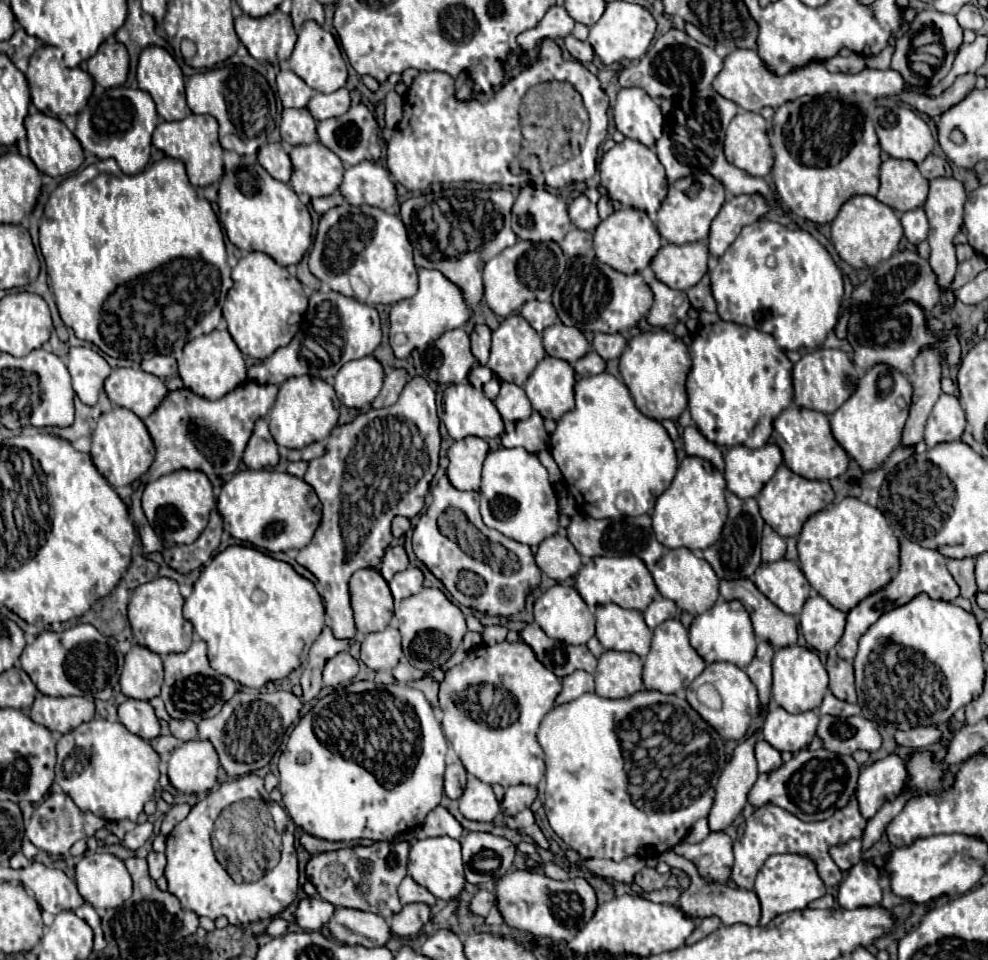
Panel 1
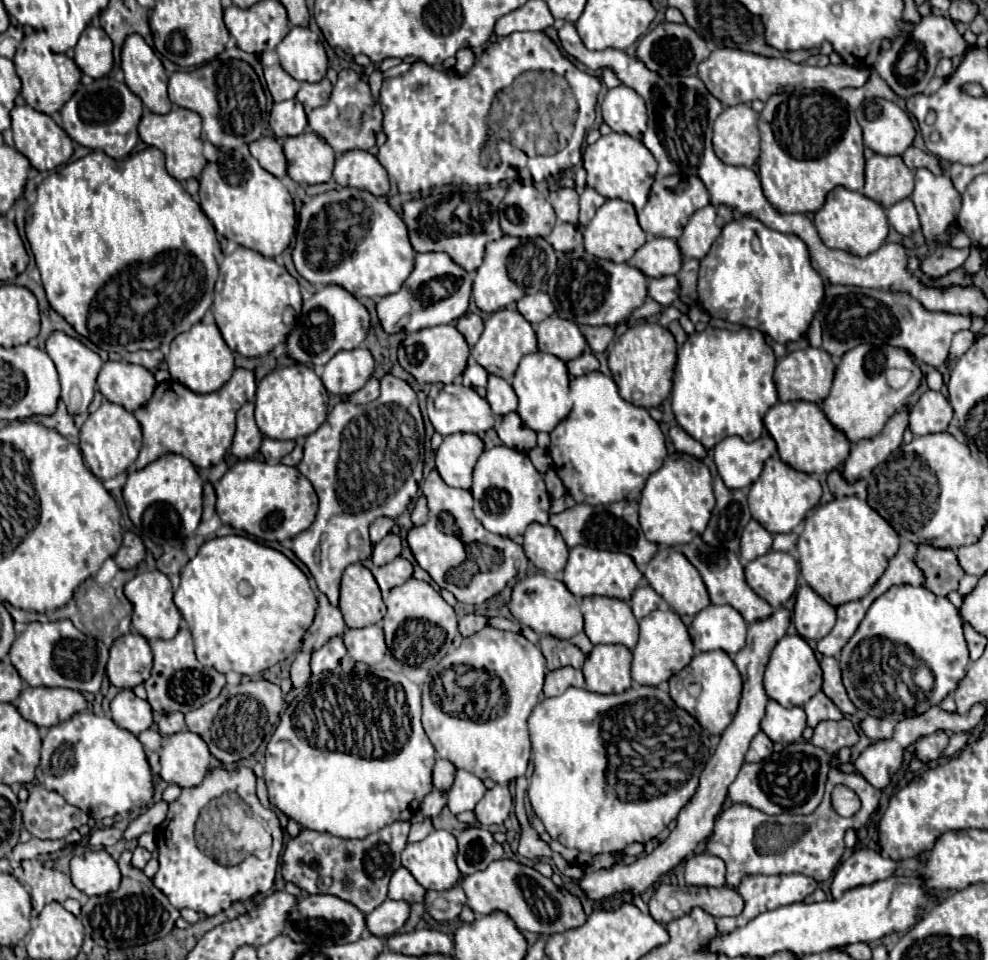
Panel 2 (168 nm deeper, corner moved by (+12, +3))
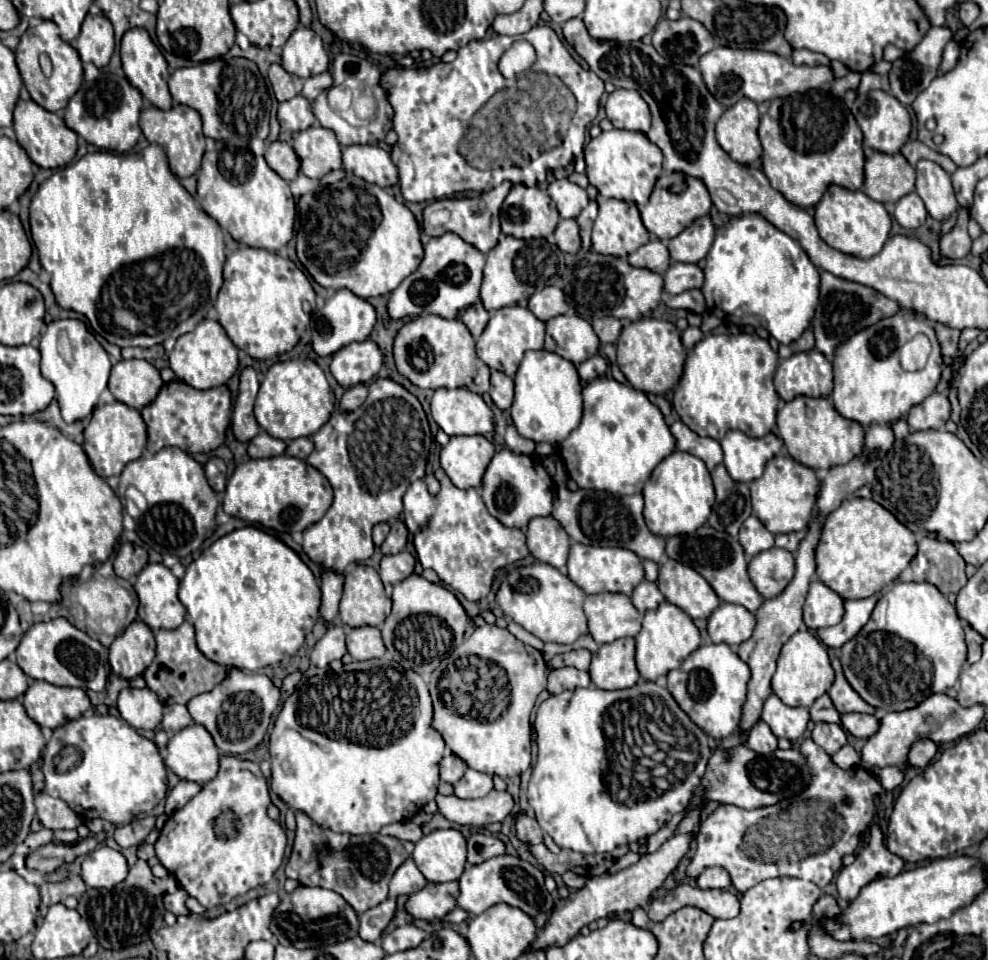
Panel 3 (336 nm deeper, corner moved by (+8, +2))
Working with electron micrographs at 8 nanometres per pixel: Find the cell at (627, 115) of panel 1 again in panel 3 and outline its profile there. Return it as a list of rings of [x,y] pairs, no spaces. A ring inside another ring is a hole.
[[[616,88],[606,102],[606,116],[614,128],[624,128],[632,132],[648,132],[650,110],[644,98],[636,90]]]

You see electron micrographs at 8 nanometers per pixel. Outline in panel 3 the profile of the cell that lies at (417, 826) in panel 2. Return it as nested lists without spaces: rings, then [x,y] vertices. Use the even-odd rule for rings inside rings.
[[[396,822],[396,824],[388,824],[388,828],[382,828],[380,834],[386,836],[394,836],[400,840],[410,840],[410,842],[418,842],[422,838],[422,828],[414,822]]]

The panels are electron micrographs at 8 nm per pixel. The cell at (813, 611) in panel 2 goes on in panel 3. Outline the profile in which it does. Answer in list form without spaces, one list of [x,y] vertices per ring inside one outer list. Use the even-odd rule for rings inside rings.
[[[812,580],[804,604],[804,622],[810,630],[834,626],[844,616],[844,600],[822,580]]]

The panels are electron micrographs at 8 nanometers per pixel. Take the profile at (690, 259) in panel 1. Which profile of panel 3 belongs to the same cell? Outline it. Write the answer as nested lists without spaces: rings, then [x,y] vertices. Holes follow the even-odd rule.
[[[652,240],[652,242],[640,246],[636,252],[632,252],[628,256],[628,262],[634,268],[648,268],[652,272],[664,274],[670,264],[670,254],[668,254],[668,248],[664,242]]]

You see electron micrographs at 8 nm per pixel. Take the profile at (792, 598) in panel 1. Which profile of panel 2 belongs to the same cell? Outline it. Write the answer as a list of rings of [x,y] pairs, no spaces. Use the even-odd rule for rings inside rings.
[[[768,551],[768,555],[750,561],[744,569],[746,583],[774,609],[780,609],[796,591],[798,565],[788,553]]]

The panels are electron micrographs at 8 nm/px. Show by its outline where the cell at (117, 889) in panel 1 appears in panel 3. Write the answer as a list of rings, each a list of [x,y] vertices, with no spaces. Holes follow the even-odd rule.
[[[100,846],[82,862],[82,880],[90,888],[112,888],[128,874],[128,864],[122,852]]]

